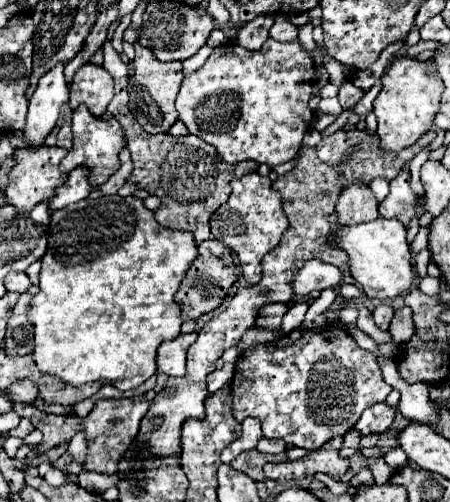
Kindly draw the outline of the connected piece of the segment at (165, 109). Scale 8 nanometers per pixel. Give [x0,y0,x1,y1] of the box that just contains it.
[129,42,183,134]

